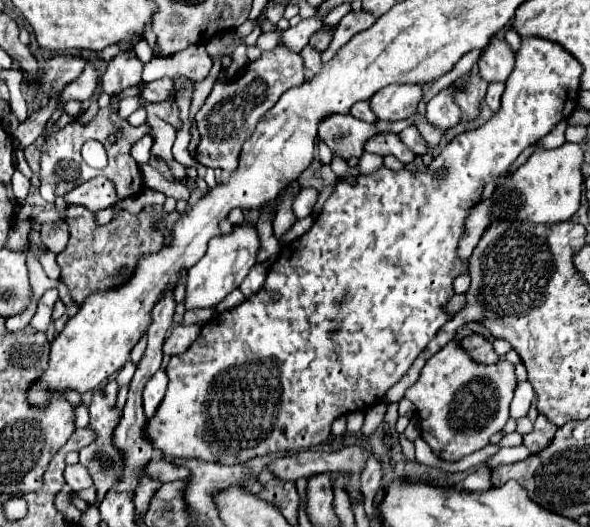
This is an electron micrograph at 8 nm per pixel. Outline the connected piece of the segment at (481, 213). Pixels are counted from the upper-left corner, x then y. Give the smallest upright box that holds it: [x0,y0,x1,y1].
[457,200,491,262]

